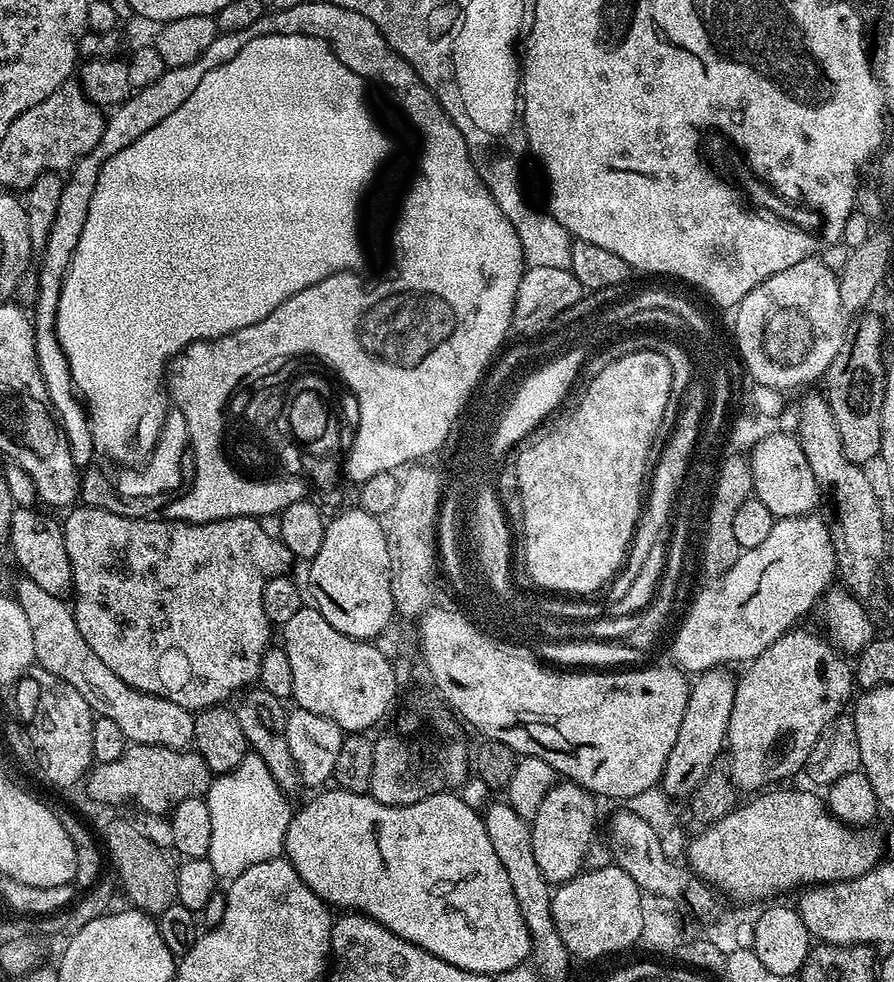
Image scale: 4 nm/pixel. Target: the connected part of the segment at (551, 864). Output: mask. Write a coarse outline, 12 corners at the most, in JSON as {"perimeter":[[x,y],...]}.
{"perimeter":[[557,782],[530,817],[549,885],[581,872],[597,797]]}

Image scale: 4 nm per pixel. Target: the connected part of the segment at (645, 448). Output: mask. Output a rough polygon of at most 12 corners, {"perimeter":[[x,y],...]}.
{"perimeter":[[668,364],[606,366],[521,459],[527,579],[620,571]]}

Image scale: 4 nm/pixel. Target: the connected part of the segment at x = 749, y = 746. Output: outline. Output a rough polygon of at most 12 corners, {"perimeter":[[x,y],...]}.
{"perimeter":[[804,626],[739,673],[737,789],[788,782],[853,695],[854,668]]}

